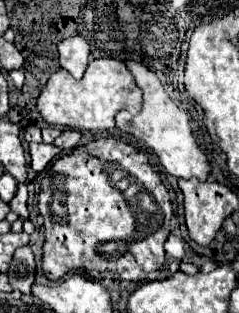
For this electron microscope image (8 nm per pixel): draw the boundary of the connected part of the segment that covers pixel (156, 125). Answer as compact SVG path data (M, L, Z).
M132 59L124 61L124 65L130 69L130 73L136 79L136 85L142 89L144 93L144 103L142 103L142 111L136 115L130 115L128 111L120 111L116 115L116 127L124 133L134 135L136 139L144 141L160 159L160 163L164 165L164 169L174 175L174 177L182 177L182 179L200 179L204 181L210 175L210 165L208 159L204 155L204 151L200 149L200 145L194 141L192 137L192 129L190 129L190 117L186 111L182 111L164 91L160 79L156 77L156 73L152 73L148 67L144 67L142 63L136 63Z

